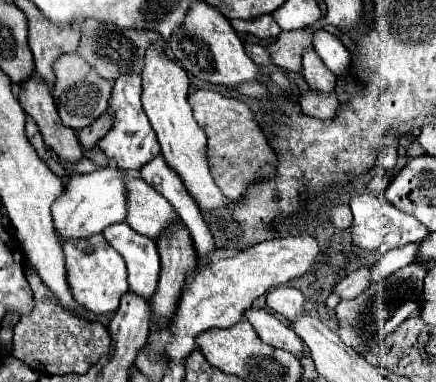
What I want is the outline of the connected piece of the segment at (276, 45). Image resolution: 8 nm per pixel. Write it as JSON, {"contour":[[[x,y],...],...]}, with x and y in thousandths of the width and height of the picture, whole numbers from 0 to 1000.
{"contour":[[[688,76],[688,81],[647,81],[638,92],[638,102],[615,118],[615,139],[619,139],[628,170],[642,175],[642,181],[656,181],[656,186],[693,186],[693,139],[706,123],[716,123],[716,92],[720,92],[716,81],[697,81],[697,76]]]}

